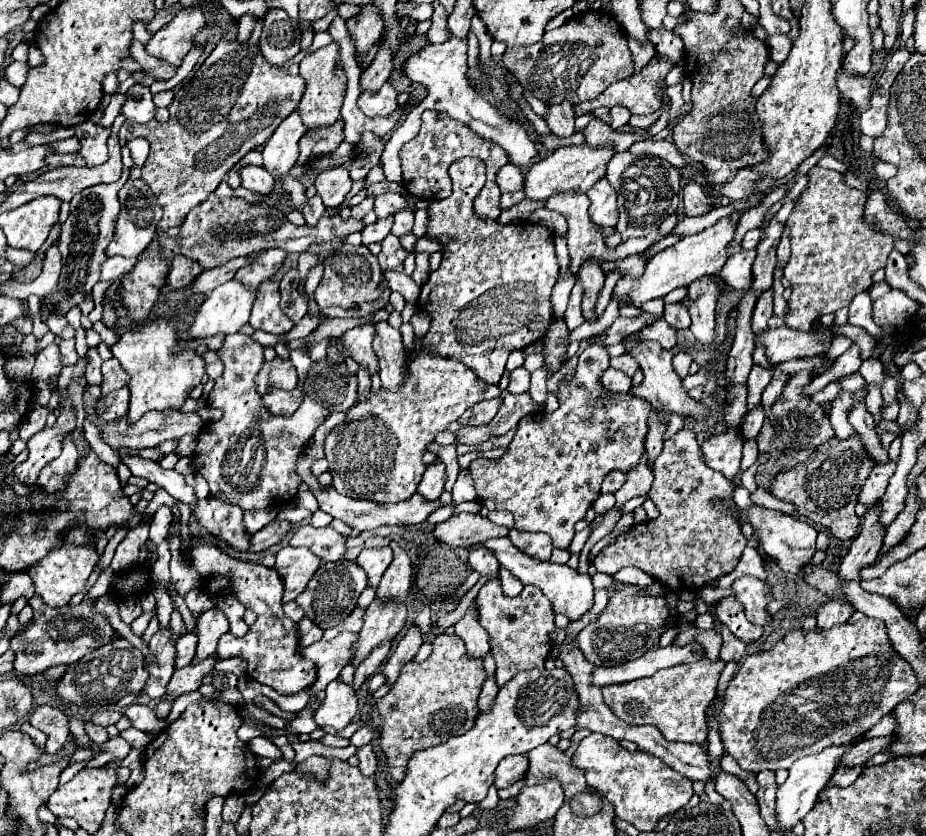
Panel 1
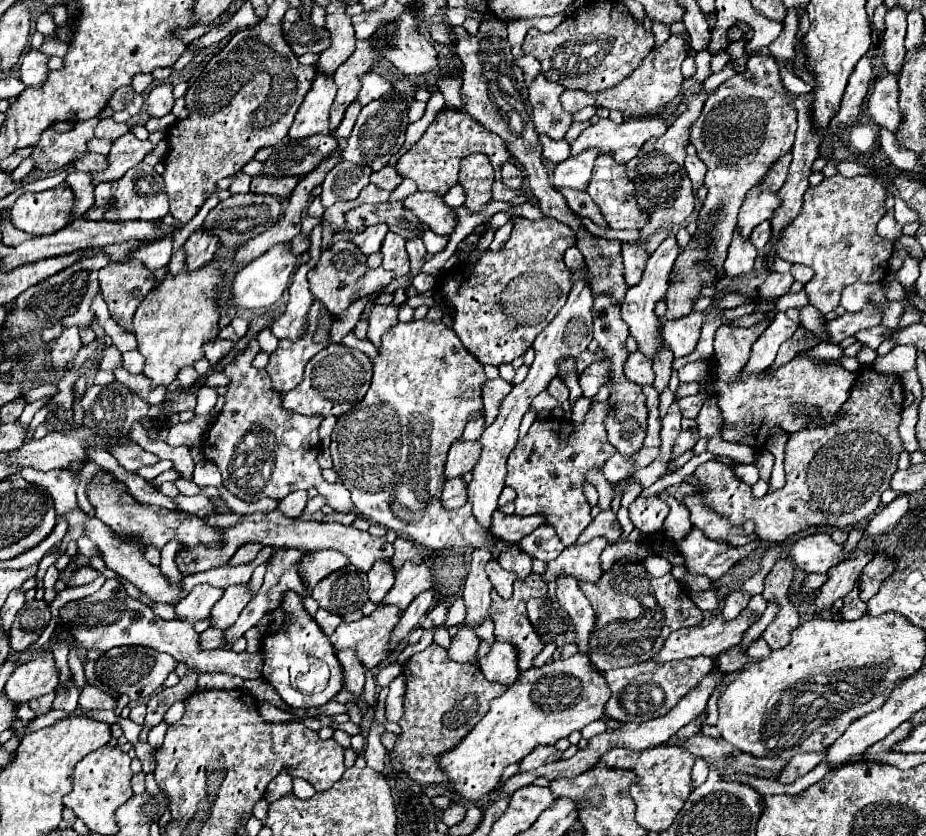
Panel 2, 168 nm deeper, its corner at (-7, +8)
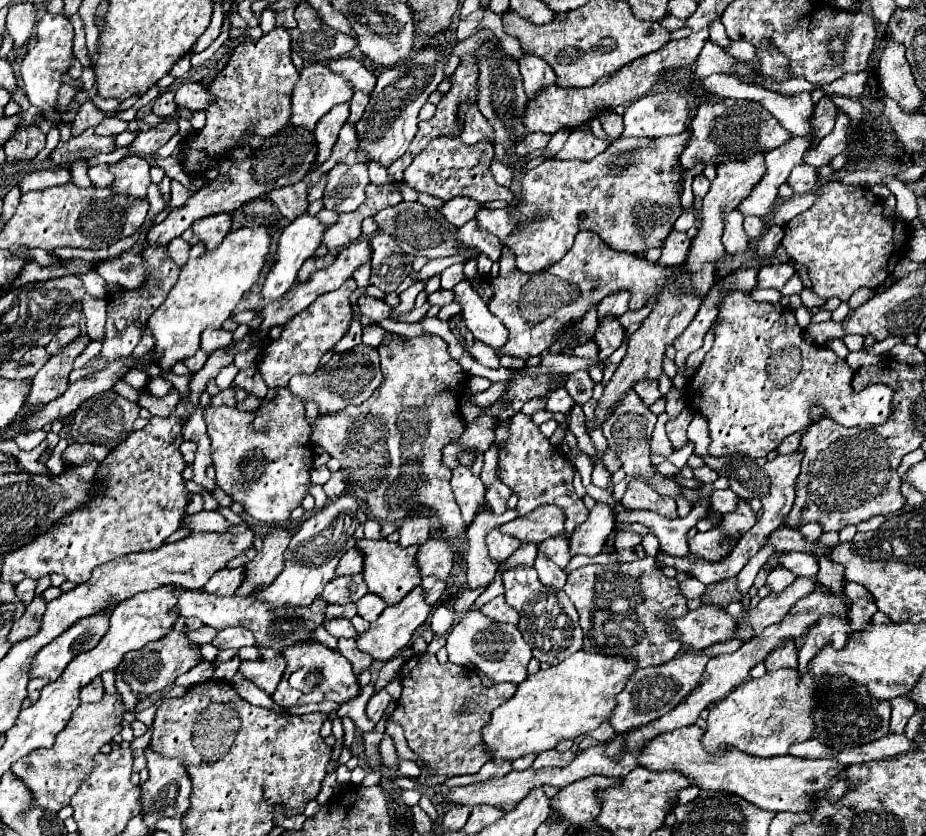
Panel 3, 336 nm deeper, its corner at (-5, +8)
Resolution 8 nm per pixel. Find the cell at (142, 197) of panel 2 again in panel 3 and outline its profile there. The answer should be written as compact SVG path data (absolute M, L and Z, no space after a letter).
M132 155L126 161L110 165L108 169L116 177L112 191L128 193L132 199L136 197L146 199L146 189L150 185L150 165L146 159Z

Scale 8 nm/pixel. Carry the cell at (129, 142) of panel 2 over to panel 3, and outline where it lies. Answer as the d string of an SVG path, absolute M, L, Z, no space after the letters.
M160 123L156 127L152 127L150 131L140 131L138 137L134 139L134 143L130 145L130 153L156 153L164 143L168 143L172 139L172 135L178 133L178 125L176 123Z

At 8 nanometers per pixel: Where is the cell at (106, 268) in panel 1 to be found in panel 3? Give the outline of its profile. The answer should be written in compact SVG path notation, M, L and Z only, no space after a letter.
M182 237L172 239L172 241L168 243L168 255L172 257L172 261L176 261L176 265L184 267L186 261L188 261L188 255L190 255L190 243L184 241Z

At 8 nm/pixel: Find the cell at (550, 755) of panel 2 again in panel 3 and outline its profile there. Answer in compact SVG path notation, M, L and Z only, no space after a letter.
M556 749L548 751L548 753L540 753L534 761L534 769L540 769L540 767L564 767L568 765L572 759L576 757L576 753L572 751L566 751L566 753L558 753Z

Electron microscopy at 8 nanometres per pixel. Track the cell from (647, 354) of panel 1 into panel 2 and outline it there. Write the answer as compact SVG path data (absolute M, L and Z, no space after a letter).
M668 235L660 247L650 255L648 263L646 263L646 269L642 273L642 281L634 287L628 287L626 295L624 295L624 301L622 301L622 319L626 321L626 325L630 327L630 335L636 339L638 343L638 351L644 353L648 359L654 359L658 355L658 351L662 349L662 339L660 339L660 321L658 321L658 315L656 315L656 303L660 299L664 299L664 293L668 289L668 281L670 281L670 271L672 271L672 265L678 257L678 243L676 243L676 237L674 235Z

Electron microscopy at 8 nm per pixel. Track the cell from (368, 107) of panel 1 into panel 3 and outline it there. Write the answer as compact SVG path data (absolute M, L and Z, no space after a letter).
M352 57L332 59L332 61L328 63L328 69L330 69L330 71L336 71L336 73L340 73L342 77L346 77L348 81L352 81L356 91L372 93L372 89L374 89L374 85L376 85L376 77L374 77L360 61L352 59Z

